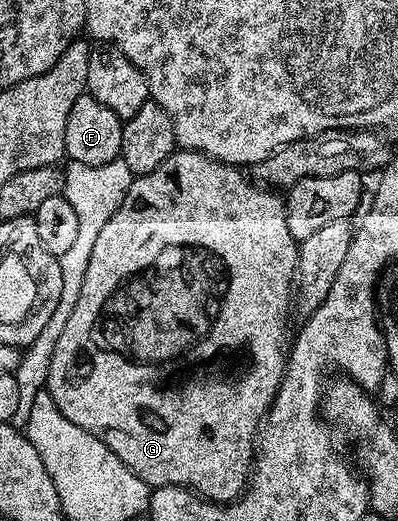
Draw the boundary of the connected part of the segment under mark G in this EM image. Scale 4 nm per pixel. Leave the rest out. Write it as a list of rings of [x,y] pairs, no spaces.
[[[177,149],[172,152],[169,159],[162,161],[162,165],[158,165],[158,169],[133,178],[122,205],[118,205],[114,217],[110,217],[110,221],[106,221],[102,233],[98,233],[98,238],[94,240],[94,250],[90,252],[90,265],[86,265],[86,277],[82,280],[82,293],[78,293],[78,302],[74,305],[74,313],[70,313],[70,317],[66,317],[66,325],[62,328],[62,333],[55,336],[53,343],[56,344],[53,345],[52,356],[48,359],[48,383],[46,383],[46,390],[50,393],[56,408],[62,413],[62,417],[66,417],[66,421],[78,425],[78,429],[89,431],[91,435],[98,436],[102,441],[102,445],[106,445],[106,449],[110,449],[110,453],[114,453],[114,457],[118,457],[118,461],[122,461],[122,465],[126,465],[132,470],[143,483],[148,484],[149,488],[187,487],[189,491],[199,495],[200,498],[221,505],[235,503],[244,494],[250,482],[258,432],[263,424],[264,416],[272,407],[272,402],[278,393],[280,382],[284,376],[284,369],[288,366],[286,352],[289,350],[290,343],[287,338],[284,340],[284,326],[288,323],[288,311],[290,315],[294,307],[296,248],[298,246],[298,240],[290,233],[290,225],[286,225],[285,200],[281,196],[279,199],[276,196],[279,194],[275,190],[265,189],[259,182],[253,181],[247,174],[244,176],[240,171],[243,170],[239,166],[211,159],[208,155],[203,155],[197,151]]]

